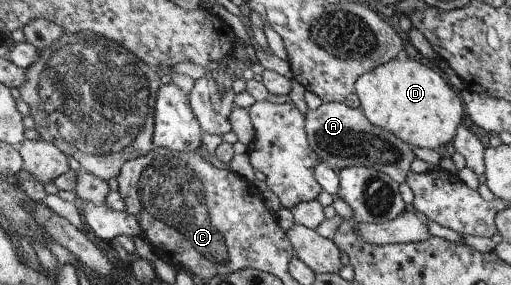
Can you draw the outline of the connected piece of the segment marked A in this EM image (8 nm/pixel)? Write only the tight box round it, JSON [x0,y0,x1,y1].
[304,102,416,184]

